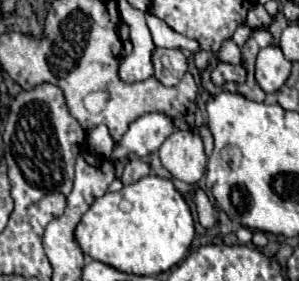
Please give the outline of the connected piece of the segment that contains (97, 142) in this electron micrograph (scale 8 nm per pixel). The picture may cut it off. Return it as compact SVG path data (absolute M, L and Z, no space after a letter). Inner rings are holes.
M99 125L87 133L86 145L89 146L89 152L101 158L109 158L113 152L113 138L105 125Z

